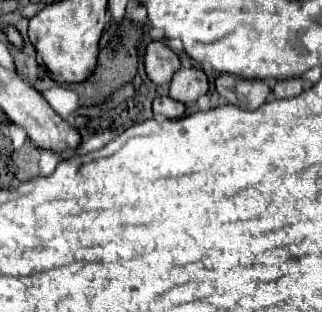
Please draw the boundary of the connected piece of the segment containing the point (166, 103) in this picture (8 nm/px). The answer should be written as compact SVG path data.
M156 97L152 103L152 111L154 115L162 115L166 119L178 119L184 115L184 103L170 97Z

